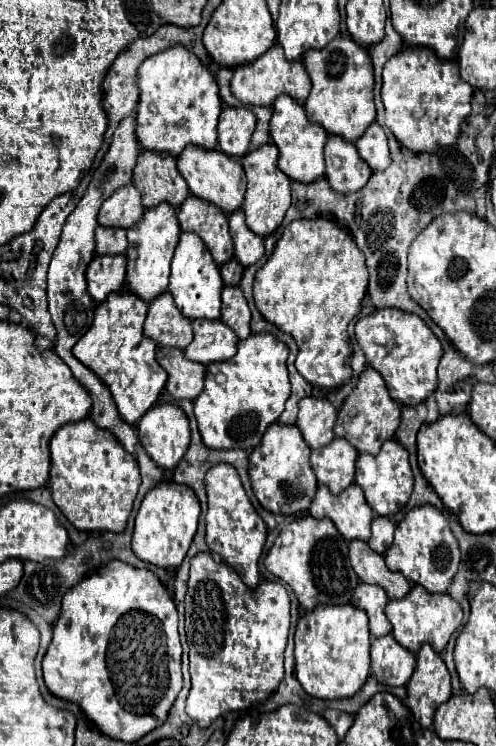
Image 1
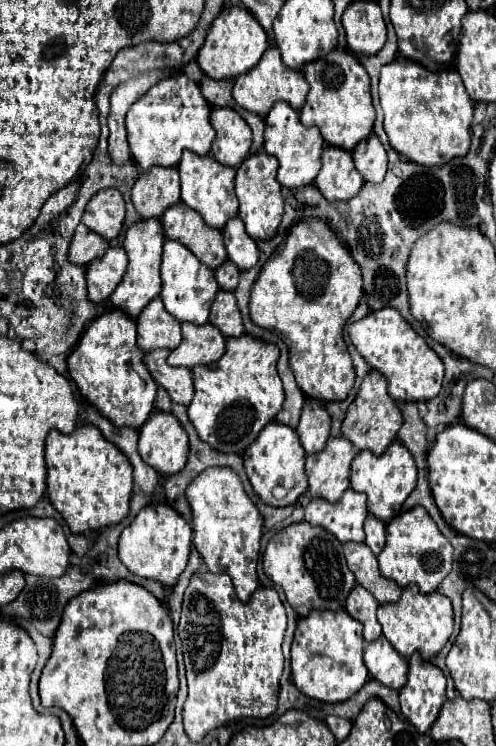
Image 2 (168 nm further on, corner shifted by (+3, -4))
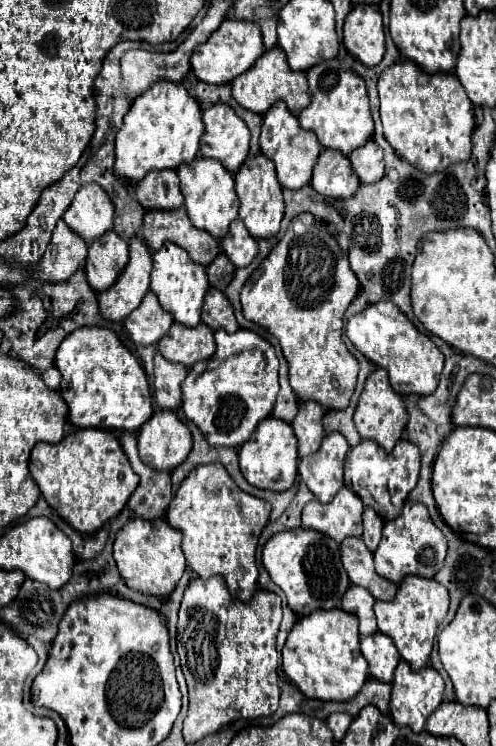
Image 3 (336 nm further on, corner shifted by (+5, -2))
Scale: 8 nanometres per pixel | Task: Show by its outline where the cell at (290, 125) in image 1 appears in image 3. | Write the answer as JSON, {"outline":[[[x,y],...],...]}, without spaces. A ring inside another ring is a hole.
{"outline":[[[275,102],[269,112],[263,116],[263,130],[261,130],[261,152],[275,162],[277,180],[283,188],[297,190],[311,180],[313,166],[321,152],[321,144],[311,130],[303,130],[297,118],[287,110],[285,102]]]}

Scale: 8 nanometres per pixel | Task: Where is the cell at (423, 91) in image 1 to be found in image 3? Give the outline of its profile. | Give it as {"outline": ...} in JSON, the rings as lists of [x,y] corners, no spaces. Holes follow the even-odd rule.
{"outline":[[[403,60],[381,74],[379,98],[385,140],[419,172],[443,172],[451,164],[467,162],[471,158],[471,134],[475,128],[473,104],[465,96],[455,74],[427,74],[411,60]]]}

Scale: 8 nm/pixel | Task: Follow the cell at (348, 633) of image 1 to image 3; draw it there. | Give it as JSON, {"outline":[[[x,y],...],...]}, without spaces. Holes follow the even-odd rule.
{"outline":[[[315,610],[299,618],[283,646],[283,672],[307,698],[341,702],[357,696],[369,678],[359,650],[357,618],[343,610]]]}

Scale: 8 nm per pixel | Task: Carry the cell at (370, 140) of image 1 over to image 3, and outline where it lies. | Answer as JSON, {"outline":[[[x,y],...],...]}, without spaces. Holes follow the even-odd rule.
{"outline":[[[369,140],[365,146],[355,148],[349,156],[351,168],[359,176],[361,184],[375,184],[383,178],[385,174],[385,160],[383,160],[383,150]]]}

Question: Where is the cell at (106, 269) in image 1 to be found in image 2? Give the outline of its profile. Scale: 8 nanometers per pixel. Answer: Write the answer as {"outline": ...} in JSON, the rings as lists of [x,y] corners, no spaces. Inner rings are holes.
{"outline":[[[109,248],[105,256],[93,260],[87,266],[87,292],[93,304],[109,300],[115,286],[121,282],[127,266],[127,254],[123,248]]]}

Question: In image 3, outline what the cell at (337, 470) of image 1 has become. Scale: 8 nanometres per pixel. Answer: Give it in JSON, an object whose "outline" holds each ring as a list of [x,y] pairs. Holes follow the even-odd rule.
{"outline":[[[339,432],[323,438],[321,448],[309,458],[301,458],[299,476],[321,502],[331,502],[343,488],[343,462],[349,452],[347,440]]]}

